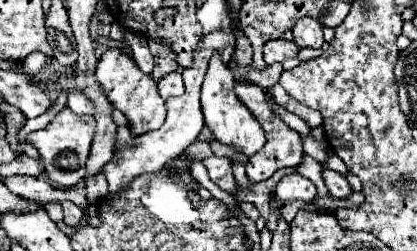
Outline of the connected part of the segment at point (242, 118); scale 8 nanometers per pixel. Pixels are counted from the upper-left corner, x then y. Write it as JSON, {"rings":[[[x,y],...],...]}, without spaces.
{"rings":[[[214,55],[208,65],[208,73],[206,73],[206,79],[202,85],[202,111],[204,111],[206,125],[212,129],[214,137],[220,143],[232,147],[234,151],[251,157],[266,143],[264,131],[258,127],[258,121],[250,115],[250,111],[246,111],[246,107],[242,107],[240,99],[236,97],[232,71],[222,63],[220,55]]]}

